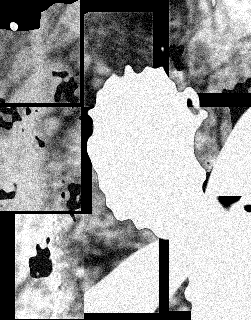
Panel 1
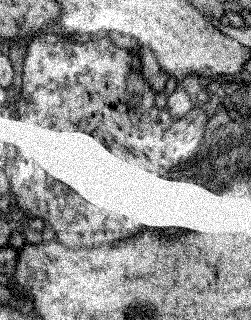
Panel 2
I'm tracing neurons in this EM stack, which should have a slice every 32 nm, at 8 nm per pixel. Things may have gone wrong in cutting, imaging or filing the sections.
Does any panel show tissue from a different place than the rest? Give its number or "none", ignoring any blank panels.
none

